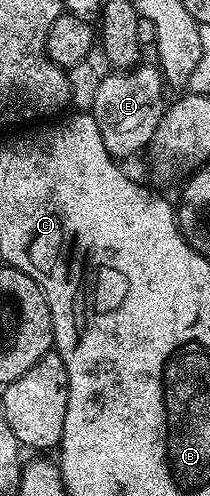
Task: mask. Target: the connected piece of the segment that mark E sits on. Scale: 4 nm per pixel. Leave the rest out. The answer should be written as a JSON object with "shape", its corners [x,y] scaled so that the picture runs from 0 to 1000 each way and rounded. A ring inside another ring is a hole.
{"shape":[[[652,131],[624,143],[538,141],[533,151],[481,149],[457,161],[448,212],[433,232],[486,268],[486,292],[533,310],[538,321],[595,325],[624,313],[719,290],[733,268],[781,234],[790,161],[757,133]]]}

